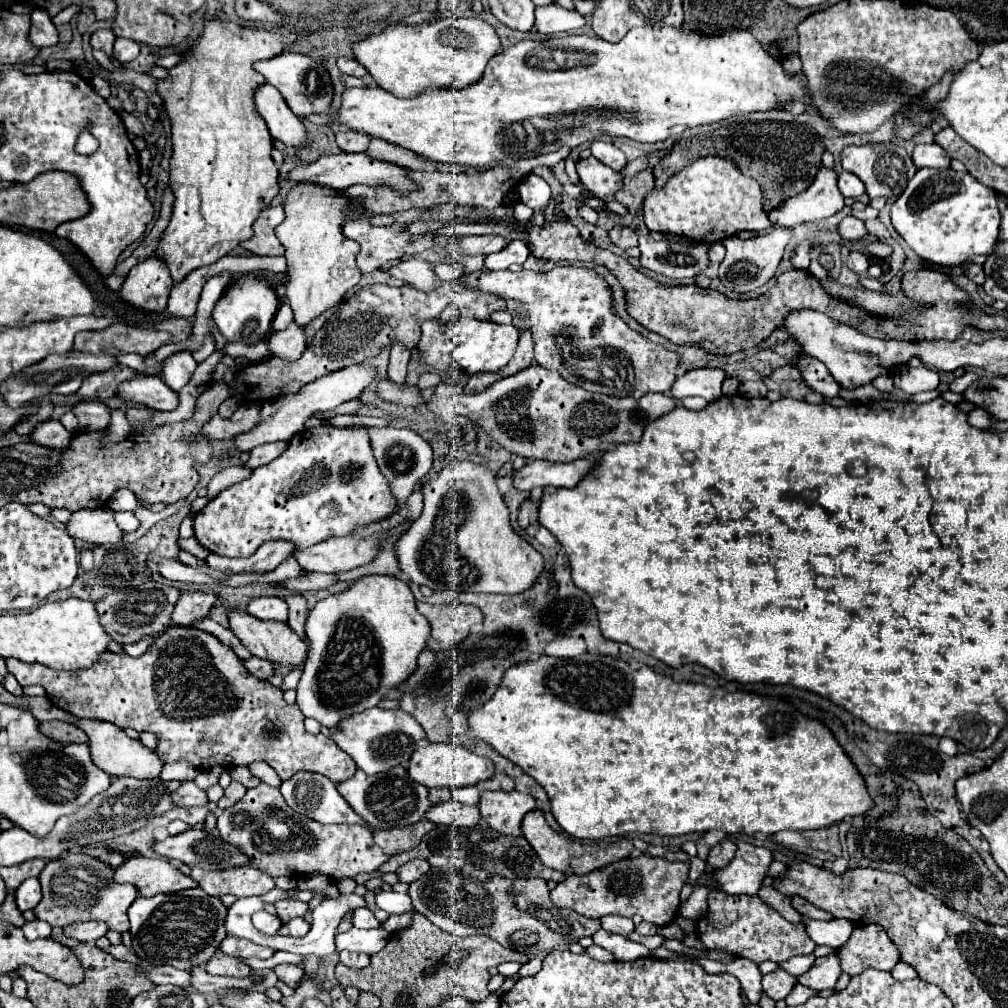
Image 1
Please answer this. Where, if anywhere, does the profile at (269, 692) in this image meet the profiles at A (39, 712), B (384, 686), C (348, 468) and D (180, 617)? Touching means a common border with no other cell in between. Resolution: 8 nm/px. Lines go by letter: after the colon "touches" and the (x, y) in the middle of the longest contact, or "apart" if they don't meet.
A: touches (60, 708)
B: touches (300, 710)
C: apart
D: touches (182, 626)

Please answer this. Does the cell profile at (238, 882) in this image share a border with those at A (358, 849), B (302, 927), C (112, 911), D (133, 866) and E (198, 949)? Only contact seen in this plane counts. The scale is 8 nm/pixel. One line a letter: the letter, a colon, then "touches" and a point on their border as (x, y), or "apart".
A: touches (263, 871)
B: apart
C: apart
D: touches (194, 880)
E: touches (207, 893)

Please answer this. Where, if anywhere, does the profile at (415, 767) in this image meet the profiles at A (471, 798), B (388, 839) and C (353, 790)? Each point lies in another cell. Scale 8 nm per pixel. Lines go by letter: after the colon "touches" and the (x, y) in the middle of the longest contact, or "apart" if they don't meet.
A: touches (464, 786)
B: apart
C: touches (416, 780)

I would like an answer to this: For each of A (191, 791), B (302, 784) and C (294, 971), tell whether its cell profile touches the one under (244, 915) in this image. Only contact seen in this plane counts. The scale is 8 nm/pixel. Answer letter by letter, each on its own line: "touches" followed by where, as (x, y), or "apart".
A: apart
B: apart
C: apart

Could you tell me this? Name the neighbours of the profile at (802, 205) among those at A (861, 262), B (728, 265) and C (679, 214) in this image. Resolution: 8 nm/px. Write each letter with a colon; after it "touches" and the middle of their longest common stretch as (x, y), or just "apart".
A: apart
B: touches (781, 227)
C: touches (768, 219)

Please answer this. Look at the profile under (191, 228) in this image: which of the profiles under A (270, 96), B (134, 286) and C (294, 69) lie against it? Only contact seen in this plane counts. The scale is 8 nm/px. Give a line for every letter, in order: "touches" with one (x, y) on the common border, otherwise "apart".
A: touches (259, 112)
B: touches (165, 266)
C: touches (264, 59)

